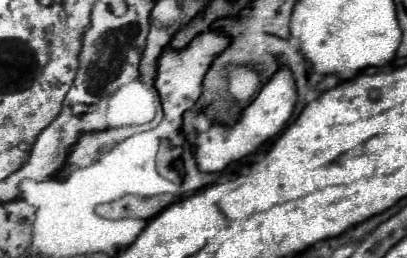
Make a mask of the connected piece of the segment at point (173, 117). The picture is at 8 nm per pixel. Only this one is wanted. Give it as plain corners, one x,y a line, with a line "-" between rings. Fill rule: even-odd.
206,30
196,34
190,44
182,50
174,50
170,46
166,46
162,50
162,54
156,60
156,80
154,80
154,88
160,94
162,100
162,110
164,110
164,118
158,124
158,130
164,138
172,140
176,136
182,134
182,114
190,108
194,108
194,104
198,102
200,94
202,94
202,80
210,68
210,64
214,62
214,58
224,52
228,46
232,44
230,36
226,36
224,32
214,32
214,30

